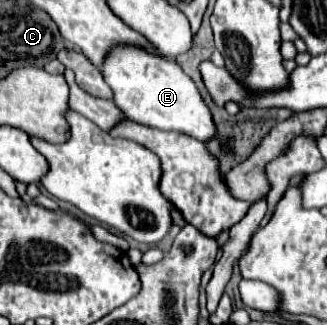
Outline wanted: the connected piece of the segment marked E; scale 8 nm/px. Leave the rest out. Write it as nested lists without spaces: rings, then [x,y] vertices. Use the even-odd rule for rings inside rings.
[[[120,46],[106,56],[102,74],[114,90],[114,104],[126,114],[128,120],[164,132],[182,132],[200,142],[210,142],[216,136],[210,108],[206,106],[192,78],[186,76],[174,60],[154,56],[134,46]]]

